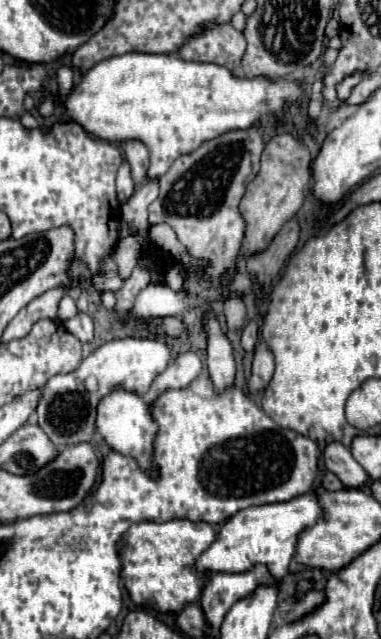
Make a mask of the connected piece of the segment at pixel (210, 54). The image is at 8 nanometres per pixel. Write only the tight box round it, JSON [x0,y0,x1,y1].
[179,24,245,74]

